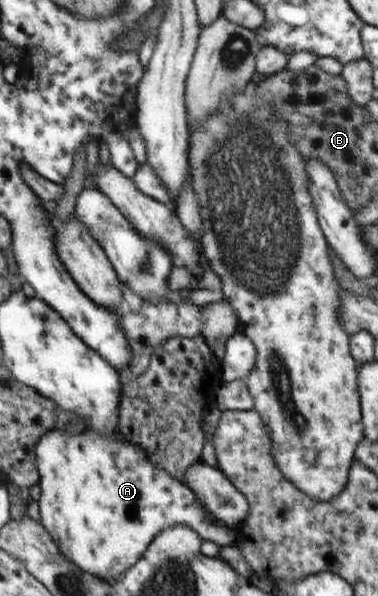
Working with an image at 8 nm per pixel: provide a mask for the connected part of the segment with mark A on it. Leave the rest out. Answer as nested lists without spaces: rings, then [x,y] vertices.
[[[56,428],[44,434],[34,448],[41,490],[38,503],[42,525],[59,552],[83,572],[104,580],[118,579],[140,559],[158,532],[175,523],[191,525],[203,540],[211,540],[221,547],[235,547],[239,543],[234,528],[206,518],[196,493],[148,460],[138,444],[131,444],[119,433],[110,438],[92,430],[69,430]]]

